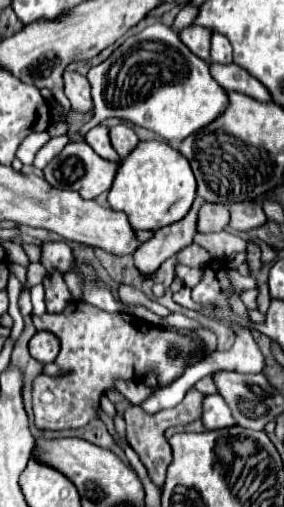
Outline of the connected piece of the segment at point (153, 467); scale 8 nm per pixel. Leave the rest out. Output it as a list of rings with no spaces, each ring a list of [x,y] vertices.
[[[190,388],[188,394],[186,394],[186,398],[184,398],[178,406],[174,406],[174,408],[170,408],[170,410],[162,410],[162,412],[158,412],[158,414],[146,414],[142,408],[130,406],[130,408],[126,410],[126,414],[124,414],[128,444],[130,444],[132,450],[140,456],[142,464],[144,464],[146,470],[148,470],[150,480],[152,480],[158,488],[164,486],[166,468],[168,468],[168,464],[170,464],[170,460],[172,460],[172,450],[170,450],[170,444],[168,444],[166,438],[164,438],[164,432],[166,432],[166,428],[170,428],[170,426],[188,424],[188,422],[198,420],[200,414],[202,414],[202,412],[200,412],[200,408],[202,408],[202,406],[200,406],[200,404],[202,404],[202,398],[204,398],[202,392]]]

